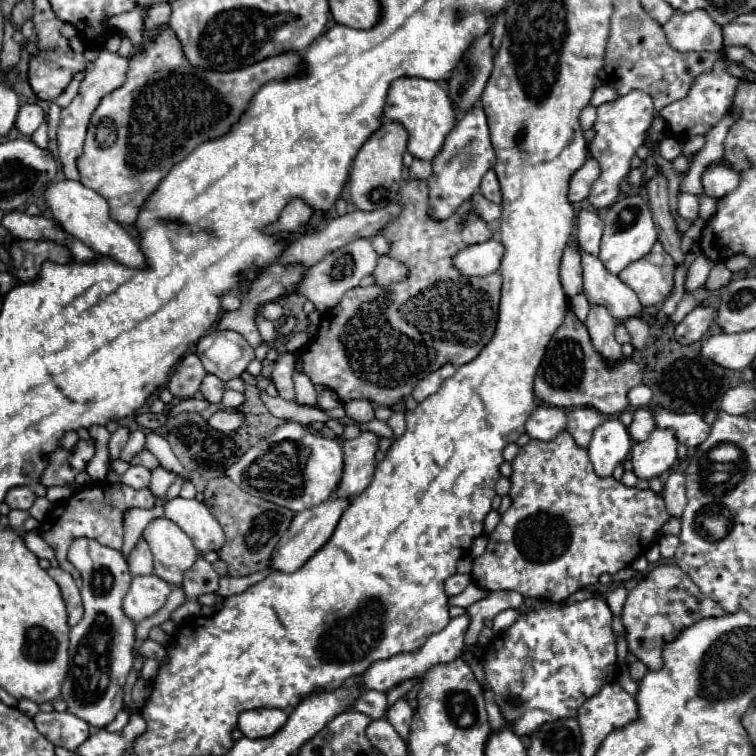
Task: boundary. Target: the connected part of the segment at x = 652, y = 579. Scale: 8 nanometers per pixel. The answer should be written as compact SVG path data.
M660 563L652 567L638 585L628 593L624 603L622 621L626 627L626 641L630 653L634 653L650 671L660 671L664 667L662 651L668 643L680 637L680 633L708 617L722 617L726 611L722 607L702 595L702 591L692 583L692 579L674 563Z

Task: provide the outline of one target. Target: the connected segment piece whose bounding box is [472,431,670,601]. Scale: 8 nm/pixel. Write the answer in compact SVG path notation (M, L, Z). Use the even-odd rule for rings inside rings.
M562 431L552 441L530 439L520 447L520 453L512 461L510 483L512 505L502 515L498 529L490 533L484 555L476 557L472 567L472 579L478 587L488 591L510 589L530 599L564 601L578 589L594 585L602 573L614 575L616 571L632 565L634 559L644 555L658 541L662 527L670 521L662 493L626 487L614 477L598 477L588 451L576 445L568 431Z

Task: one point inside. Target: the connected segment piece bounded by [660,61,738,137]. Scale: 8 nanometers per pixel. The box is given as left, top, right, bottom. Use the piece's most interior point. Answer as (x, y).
(711, 96)

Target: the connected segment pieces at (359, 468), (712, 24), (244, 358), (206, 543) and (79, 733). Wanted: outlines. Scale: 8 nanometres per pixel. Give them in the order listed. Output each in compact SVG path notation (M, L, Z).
M362 431L356 439L342 441L344 479L340 481L340 491L336 491L334 495L352 499L368 487L376 469L378 441L380 437L374 431Z
M696 9L690 13L674 11L674 15L664 23L664 33L668 37L668 43L676 51L722 51L722 35L720 35L720 25L704 11Z
M212 331L198 343L198 355L208 373L220 379L238 377L254 359L254 347L234 331Z
M160 497L158 505L164 507L164 517L172 519L192 539L198 551L218 551L224 545L222 527L198 499Z
M40 711L34 715L34 723L36 729L46 739L70 751L76 751L90 737L90 725L76 715L58 713L58 711L48 711L48 713Z

